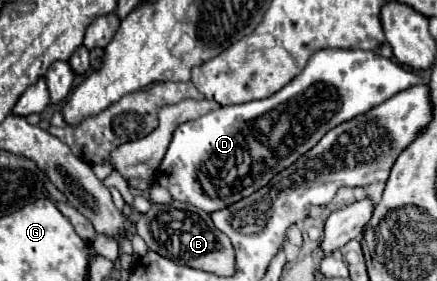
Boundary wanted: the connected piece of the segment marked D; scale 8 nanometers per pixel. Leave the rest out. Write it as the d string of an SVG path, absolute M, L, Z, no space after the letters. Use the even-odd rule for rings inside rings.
M321 49L297 77L275 95L219 107L179 125L155 181L165 187L175 201L191 203L207 213L221 211L265 187L279 171L315 147L319 139L339 123L371 111L371 107L377 107L419 81L419 73L407 71L373 51Z

